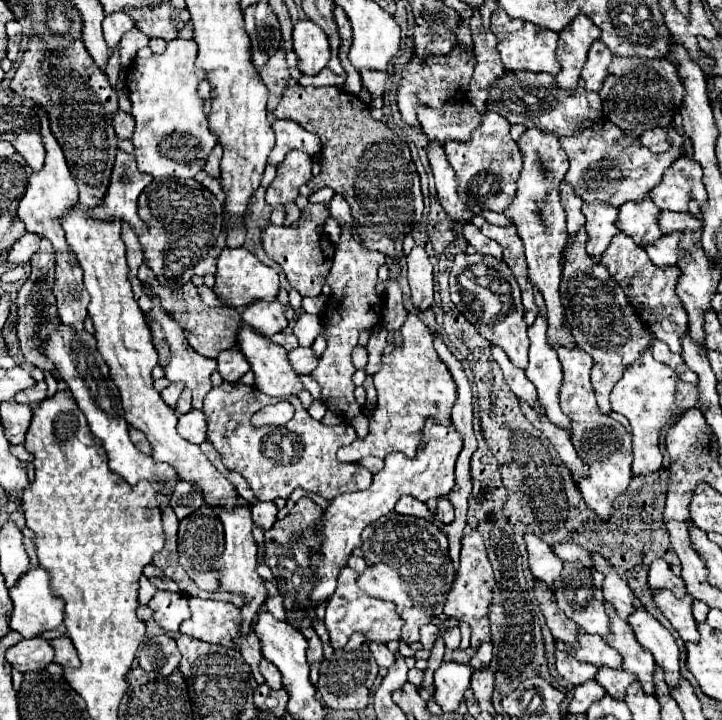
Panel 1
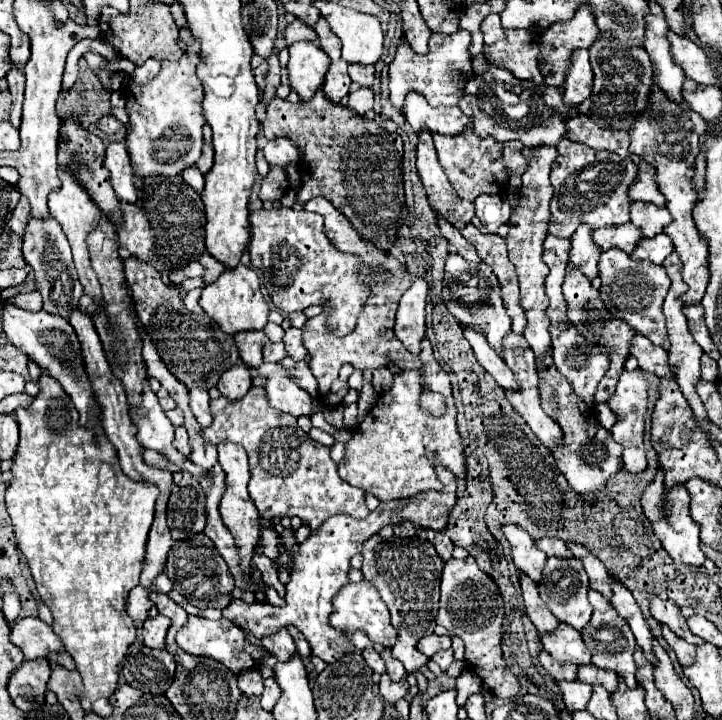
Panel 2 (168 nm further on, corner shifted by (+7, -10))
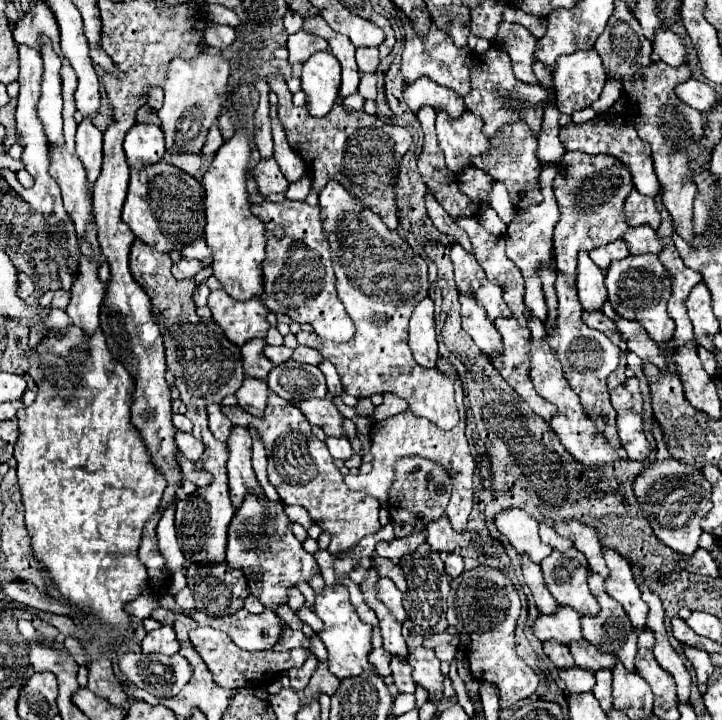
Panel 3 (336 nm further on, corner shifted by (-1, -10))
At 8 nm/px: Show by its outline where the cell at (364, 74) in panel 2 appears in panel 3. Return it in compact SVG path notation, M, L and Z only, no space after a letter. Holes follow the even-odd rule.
M358 48L356 50L356 62L362 74L374 74L378 70L380 58L376 48Z

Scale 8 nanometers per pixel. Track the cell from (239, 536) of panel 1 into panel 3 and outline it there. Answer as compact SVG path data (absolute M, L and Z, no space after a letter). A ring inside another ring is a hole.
M234 426L226 442L226 448L228 448L226 468L228 468L230 500L234 508L240 508L248 492L256 496L264 496L252 468L252 438L250 438L248 428Z

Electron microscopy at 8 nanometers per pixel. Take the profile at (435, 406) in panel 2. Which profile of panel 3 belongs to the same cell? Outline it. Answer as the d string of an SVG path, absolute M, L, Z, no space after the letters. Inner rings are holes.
M330 182L322 190L320 218L324 234L332 246L338 294L356 326L360 312L360 328L356 328L354 340L344 344L322 340L316 332L298 332L298 342L318 350L336 366L346 394L368 398L384 386L384 392L404 398L416 416L428 418L442 430L454 428L458 424L458 408L452 388L454 380L444 376L438 368L420 368L408 348L408 318L418 300L428 294L426 262L420 258L418 268L418 256L398 232L390 232L372 210L364 208L362 202L338 182ZM376 264L380 264L380 292L368 292L370 286L370 290L374 290Z

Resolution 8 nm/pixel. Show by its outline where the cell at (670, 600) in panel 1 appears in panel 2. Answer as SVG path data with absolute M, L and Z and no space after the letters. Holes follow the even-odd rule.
M662 626L662 636L664 636L664 640L670 644L670 648L676 652L678 662L680 662L682 666L694 664L694 660L696 660L696 646L692 646L692 644L688 644L686 640L674 636L674 632L670 632L670 628L666 628L666 626Z

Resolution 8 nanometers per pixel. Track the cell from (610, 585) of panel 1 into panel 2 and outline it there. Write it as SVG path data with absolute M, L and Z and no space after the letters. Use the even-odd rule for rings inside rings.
M570 542L568 548L572 550L572 554L576 558L582 560L582 564L588 572L588 578L590 578L590 588L598 590L602 596L606 596L606 600L610 600L612 598L612 580L610 580L610 574L606 572L606 568L604 568L604 564L588 548L584 548L578 542Z

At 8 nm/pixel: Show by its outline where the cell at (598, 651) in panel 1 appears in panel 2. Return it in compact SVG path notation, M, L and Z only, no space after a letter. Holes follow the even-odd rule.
M560 624L554 632L544 634L542 638L544 650L558 662L572 662L572 664L590 664L590 650L580 638L580 632L570 628L568 624Z

